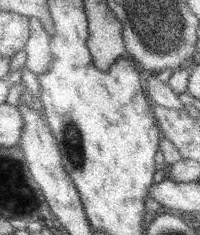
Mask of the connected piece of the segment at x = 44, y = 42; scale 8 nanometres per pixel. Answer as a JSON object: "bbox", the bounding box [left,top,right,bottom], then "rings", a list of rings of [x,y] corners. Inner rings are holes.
{"bbox":[23,17,53,76],"rings":[[[28,17],[28,20],[31,33],[23,48],[27,54],[24,69],[31,70],[38,76],[45,73],[53,61],[50,52],[51,35],[37,18]]]}

